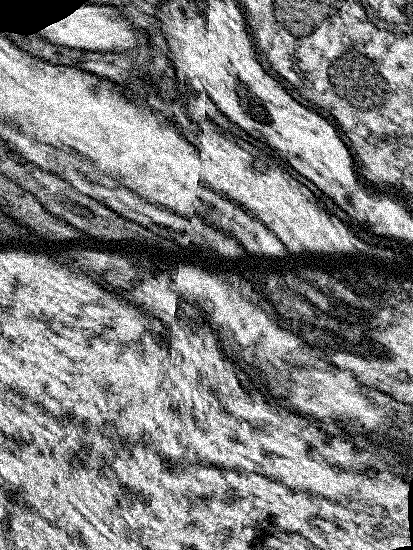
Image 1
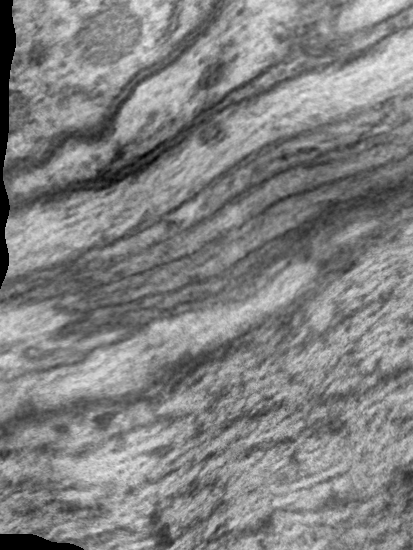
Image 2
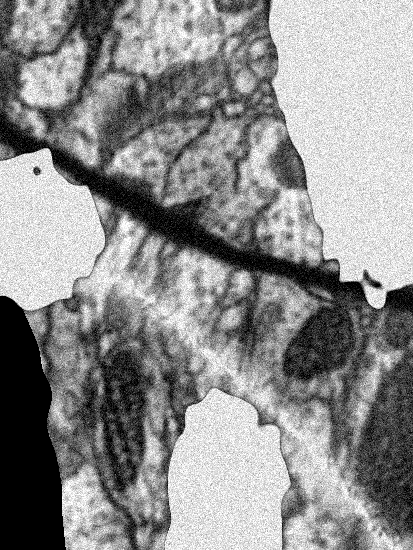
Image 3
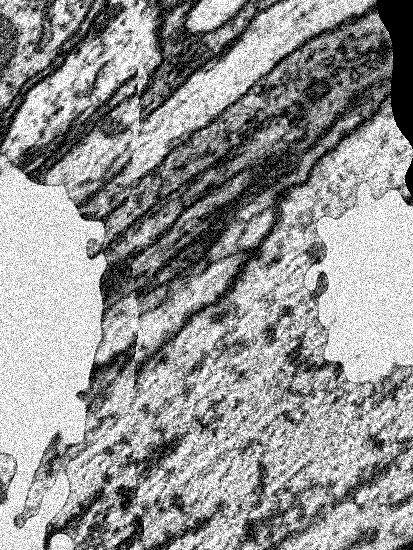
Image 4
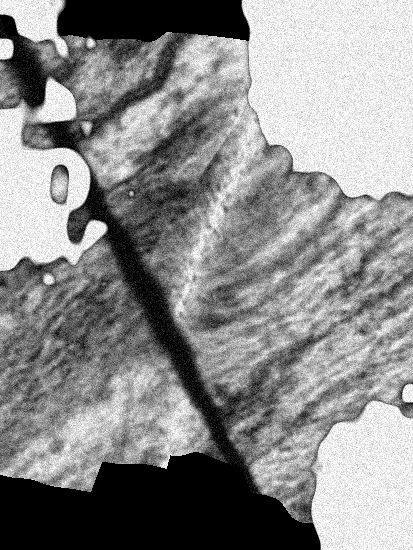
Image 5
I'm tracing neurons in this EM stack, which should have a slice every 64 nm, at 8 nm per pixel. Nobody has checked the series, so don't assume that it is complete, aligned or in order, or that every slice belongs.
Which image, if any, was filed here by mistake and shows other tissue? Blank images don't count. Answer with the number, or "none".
3

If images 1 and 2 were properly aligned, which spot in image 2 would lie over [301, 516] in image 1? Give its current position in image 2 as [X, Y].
[117, 512]

